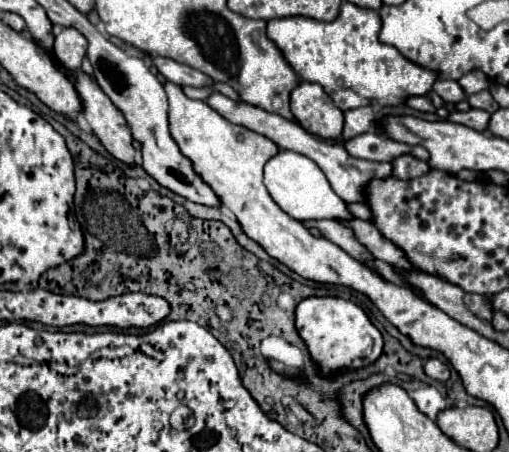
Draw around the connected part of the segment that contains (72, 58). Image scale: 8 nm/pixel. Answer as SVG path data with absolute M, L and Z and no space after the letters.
M65 27L55 37L55 55L67 69L79 69L87 53L87 39L71 27Z

